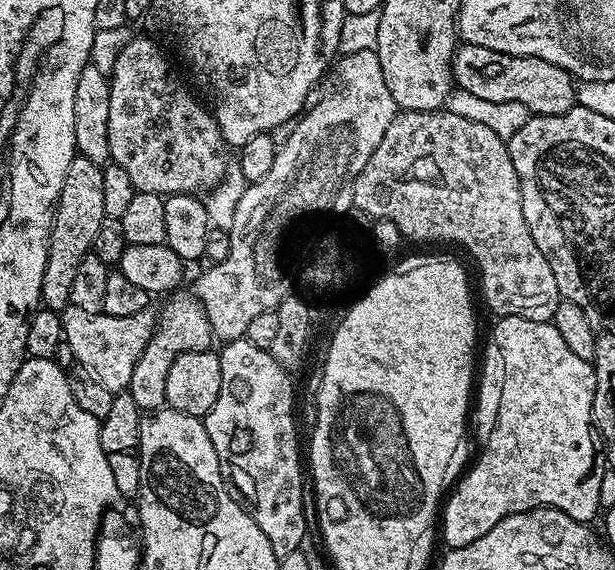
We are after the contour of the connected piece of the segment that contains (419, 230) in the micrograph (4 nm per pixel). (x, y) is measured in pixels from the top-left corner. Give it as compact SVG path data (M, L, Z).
M447 109L436 111L399 110L392 123L388 125L388 129L385 130L380 145L376 146L376 151L372 153L372 157L368 158L368 163L364 169L360 169L360 173L354 179L354 207L368 213L371 220L387 219L394 222L400 235L407 240L410 238L419 239L422 243L455 243L456 246L463 247L474 258L474 263L478 266L479 273L482 274L482 295L486 298L487 305L495 311L495 316L524 317L541 323L553 320L560 296L556 277L552 277L552 265L548 265L548 257L544 257L544 253L540 253L540 249L536 249L536 241L532 241L528 221L524 221L524 209L520 201L520 181L516 177L516 165L512 165L507 140L497 136L487 126L477 124L476 121L466 117L457 116L456 113Z

